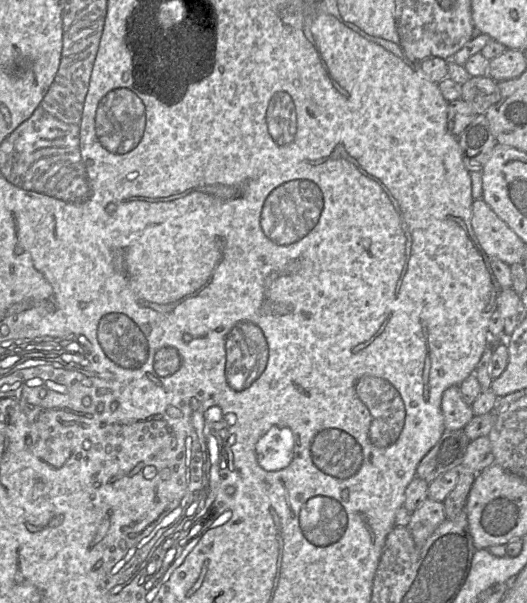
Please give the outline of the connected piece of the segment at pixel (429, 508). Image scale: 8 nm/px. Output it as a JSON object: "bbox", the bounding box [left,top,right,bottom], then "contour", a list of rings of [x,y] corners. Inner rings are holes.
{"bbox":[406,498,446,546],"contour":[[[427,498],[411,515],[406,526],[417,546],[422,546],[427,538],[446,519],[443,502]]]}

